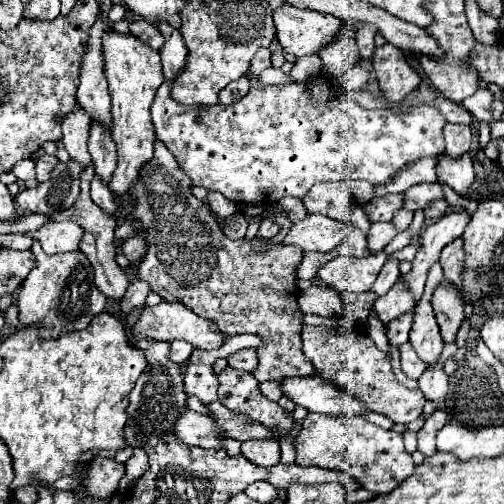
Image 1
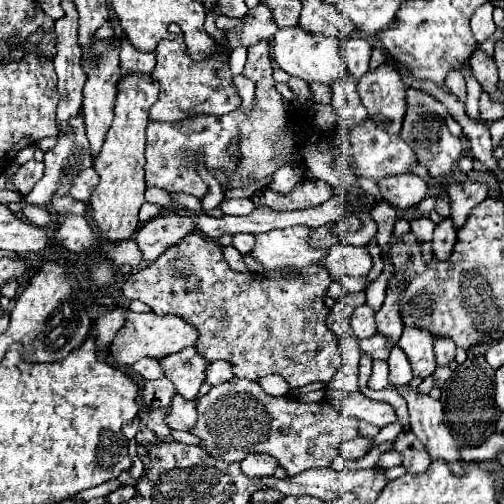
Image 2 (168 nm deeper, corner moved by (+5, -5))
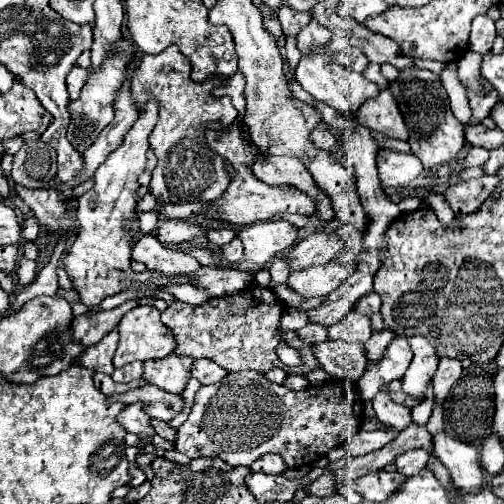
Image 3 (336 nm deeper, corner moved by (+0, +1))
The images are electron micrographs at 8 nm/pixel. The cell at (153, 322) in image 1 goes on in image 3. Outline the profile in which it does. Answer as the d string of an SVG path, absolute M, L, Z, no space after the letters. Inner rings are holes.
M136 306L130 312L126 312L118 324L118 334L120 334L120 340L114 354L116 368L122 368L136 360L140 362L158 360L174 352L174 336L170 336L170 330L160 322L160 312L154 306Z

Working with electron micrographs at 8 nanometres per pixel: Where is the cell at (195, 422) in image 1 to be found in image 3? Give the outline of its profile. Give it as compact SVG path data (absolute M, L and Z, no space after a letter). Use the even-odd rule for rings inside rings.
M130 404L118 414L118 424L126 430L136 434L140 440L154 436L154 428L150 426L150 418L142 412L142 404Z

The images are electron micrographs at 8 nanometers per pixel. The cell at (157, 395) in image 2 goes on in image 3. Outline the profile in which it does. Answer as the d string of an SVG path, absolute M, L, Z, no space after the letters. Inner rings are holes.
M96 372L94 374L94 386L102 392L102 394L118 394L118 392L126 392L126 390L134 390L138 386L144 386L144 380L134 380L134 384L118 384L114 382L108 374Z

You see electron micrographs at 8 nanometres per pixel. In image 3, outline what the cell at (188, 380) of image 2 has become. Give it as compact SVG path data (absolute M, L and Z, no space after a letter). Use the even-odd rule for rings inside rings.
M166 356L160 360L148 360L144 362L144 374L142 378L166 392L180 394L190 378L190 368L192 368L190 358L180 358L180 356Z

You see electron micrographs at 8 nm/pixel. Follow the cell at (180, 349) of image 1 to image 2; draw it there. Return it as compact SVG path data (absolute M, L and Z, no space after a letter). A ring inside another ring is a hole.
M143 358L141 362L133 364L133 370L143 376L145 380L155 380L155 378L165 378L165 372L161 368L161 358Z

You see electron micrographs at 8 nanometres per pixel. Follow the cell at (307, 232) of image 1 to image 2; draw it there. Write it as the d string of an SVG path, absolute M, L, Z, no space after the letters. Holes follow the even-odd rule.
M293 226L257 234L257 242L251 254L269 270L321 262L329 248L311 246L311 234L313 228L309 226Z

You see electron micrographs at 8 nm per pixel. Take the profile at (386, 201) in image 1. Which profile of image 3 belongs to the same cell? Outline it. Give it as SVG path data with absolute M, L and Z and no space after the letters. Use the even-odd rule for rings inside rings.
M336 232L310 234L310 236L302 238L296 246L290 248L290 252L288 252L290 270L294 272L294 270L306 270L310 266L326 264L334 256L338 256L338 252L342 248L344 248L344 242L336 236Z

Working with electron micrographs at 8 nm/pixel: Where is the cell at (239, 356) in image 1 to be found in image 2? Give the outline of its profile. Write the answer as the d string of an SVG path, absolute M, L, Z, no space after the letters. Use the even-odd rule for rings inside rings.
M215 360L209 364L209 370L207 370L207 382L209 384L221 384L221 382L227 382L233 378L233 364L227 362L227 360Z

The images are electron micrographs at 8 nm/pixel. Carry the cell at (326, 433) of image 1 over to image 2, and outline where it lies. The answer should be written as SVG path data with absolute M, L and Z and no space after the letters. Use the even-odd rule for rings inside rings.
M231 378L225 384L213 386L205 396L197 400L197 412L199 412L199 420L191 432L201 438L201 446L209 454L225 462L241 462L245 454L265 452L273 456L287 470L289 476L295 476L309 468L327 468L339 456L341 444L359 436L357 420L337 414L337 410L333 410L333 406L325 406L325 402L303 404L285 396L277 396L277 398L267 396L257 382L239 380L239 378Z

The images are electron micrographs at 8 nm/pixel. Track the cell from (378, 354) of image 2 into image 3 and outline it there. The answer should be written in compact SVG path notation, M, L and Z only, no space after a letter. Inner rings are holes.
M326 340L312 346L312 352L320 364L332 378L358 380L366 370L364 346L342 342L342 340Z

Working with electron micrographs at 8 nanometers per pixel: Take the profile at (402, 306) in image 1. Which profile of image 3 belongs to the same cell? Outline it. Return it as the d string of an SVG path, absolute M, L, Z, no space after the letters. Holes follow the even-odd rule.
M350 310L338 324L328 328L328 340L344 340L352 344L364 344L372 334L370 318Z

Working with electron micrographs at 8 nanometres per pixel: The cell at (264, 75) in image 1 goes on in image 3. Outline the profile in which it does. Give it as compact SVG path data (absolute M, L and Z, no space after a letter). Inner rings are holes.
M286 37L286 39L286 59L288 60L290 68L295 70L302 57L302 54L299 50L297 50L298 48L296 47L295 37Z

